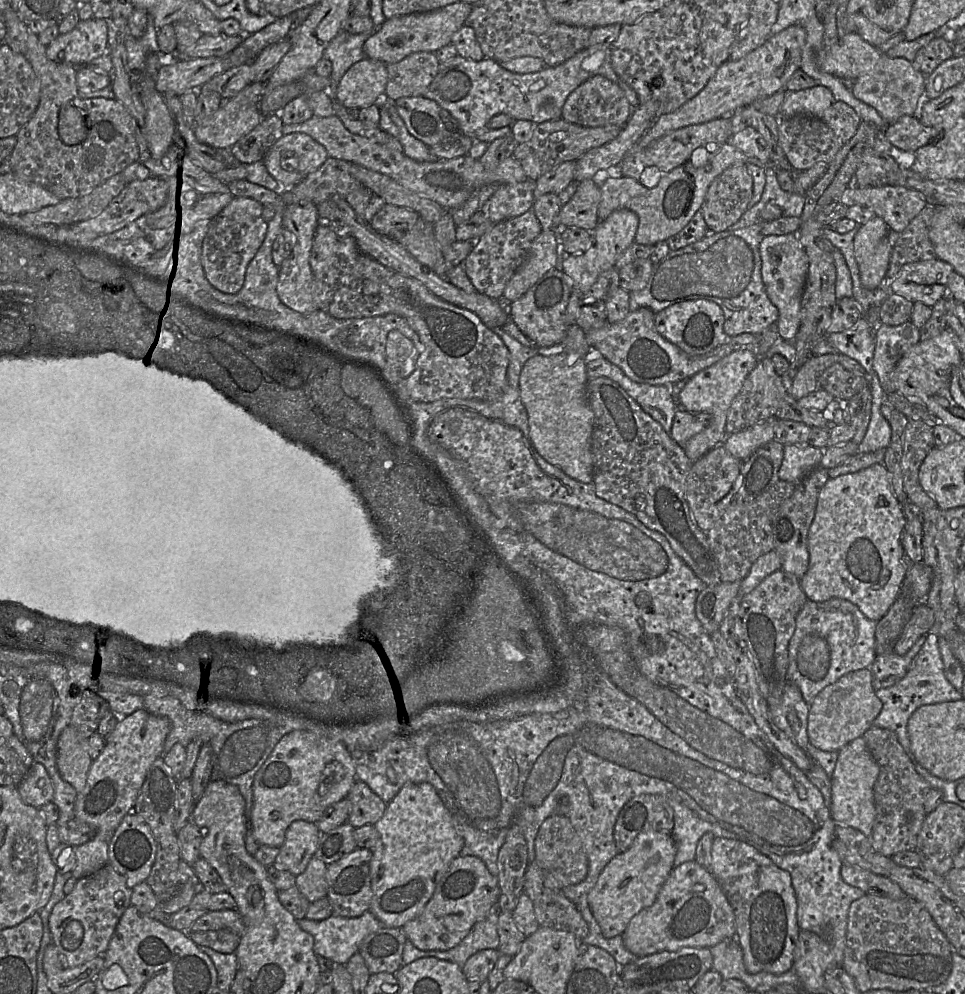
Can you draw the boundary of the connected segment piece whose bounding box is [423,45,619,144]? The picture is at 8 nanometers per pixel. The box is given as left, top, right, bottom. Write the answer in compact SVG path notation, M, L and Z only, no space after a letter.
M593 45L578 52L567 61L551 67L545 67L534 73L518 74L502 67L493 59L484 58L474 61L457 55L456 57L440 63L438 74L432 81L424 97L434 100L440 107L448 111L457 121L462 134L488 144L497 138L511 134L511 127L505 126L499 129L490 129L490 120L500 114L507 114L516 120L529 120L535 124L562 118L562 109L568 96L583 82L595 75L602 75L614 83L618 83L619 77L611 64L611 46Z

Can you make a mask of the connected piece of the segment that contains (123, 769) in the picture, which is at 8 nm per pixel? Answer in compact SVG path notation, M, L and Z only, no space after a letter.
M139 709L118 721L115 729L106 739L104 749L99 757L93 761L86 785L77 794L74 804L74 818L88 824L94 831L94 837L91 840L73 847L75 867L72 870L72 876L74 878L79 879L93 874L109 862L109 843L122 819L133 811L137 797L153 762L158 758L163 758L164 743L169 731L170 722L168 719L155 716L144 709Z

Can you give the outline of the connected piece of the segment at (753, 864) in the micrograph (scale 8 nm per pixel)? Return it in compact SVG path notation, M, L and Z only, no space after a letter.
M715 837L711 851L711 873L734 910L736 939L743 951L746 970L750 974L768 972L776 975L791 970L800 927L789 872L742 840Z

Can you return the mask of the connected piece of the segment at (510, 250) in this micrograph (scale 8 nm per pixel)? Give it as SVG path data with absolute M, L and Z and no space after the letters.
M532 208L520 216L493 224L489 231L474 242L463 262L466 275L475 290L493 299L503 298L508 282L525 261L533 241L542 231Z

